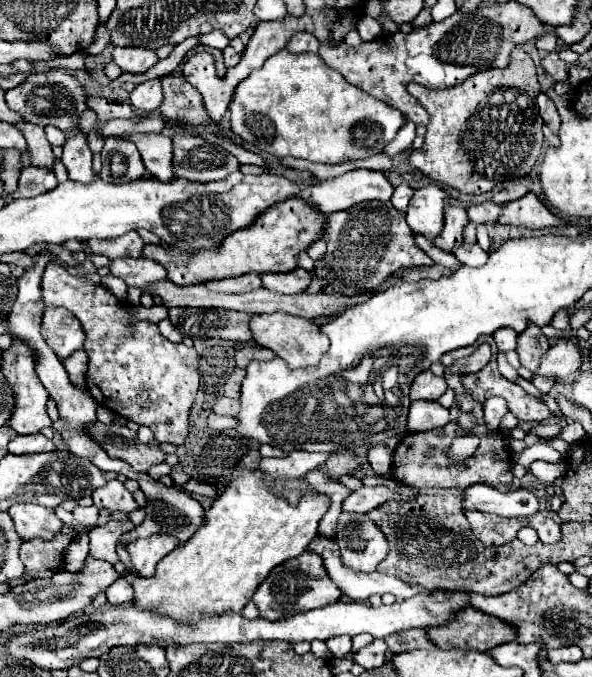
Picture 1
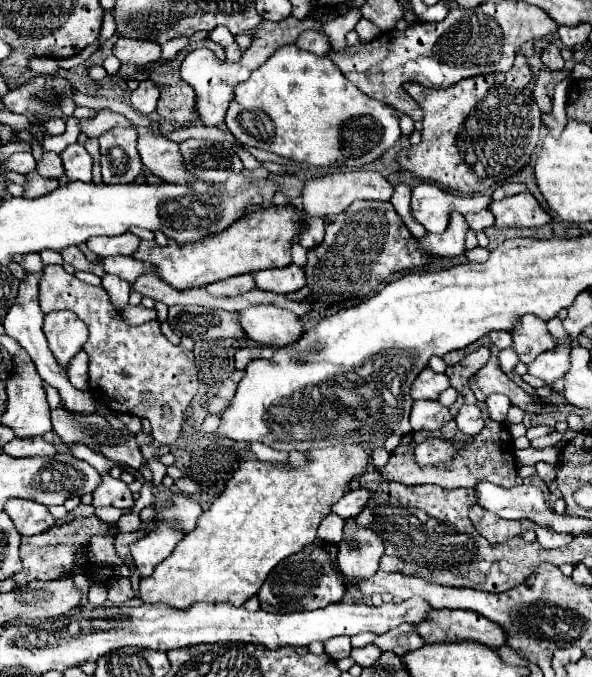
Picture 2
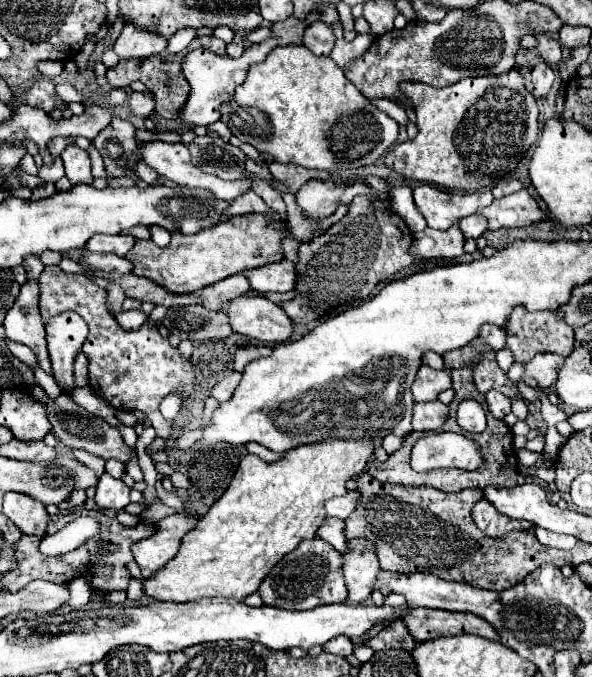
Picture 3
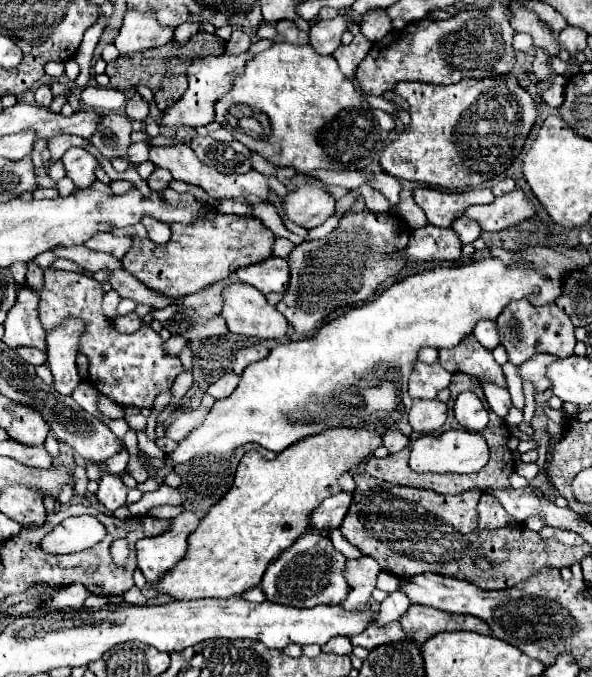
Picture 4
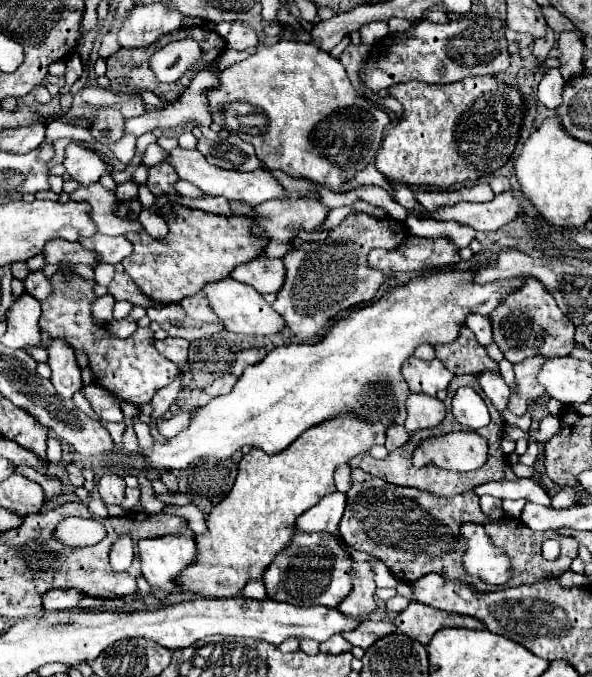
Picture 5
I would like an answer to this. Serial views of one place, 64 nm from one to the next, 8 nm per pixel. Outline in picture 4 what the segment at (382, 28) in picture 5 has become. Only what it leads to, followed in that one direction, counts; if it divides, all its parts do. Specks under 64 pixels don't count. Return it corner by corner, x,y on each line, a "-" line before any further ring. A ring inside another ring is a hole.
374,8
374,10
368,10
368,12
364,14
360,32
362,32
370,42
382,40
390,30
392,30
392,20
388,18
388,14
386,14
382,8

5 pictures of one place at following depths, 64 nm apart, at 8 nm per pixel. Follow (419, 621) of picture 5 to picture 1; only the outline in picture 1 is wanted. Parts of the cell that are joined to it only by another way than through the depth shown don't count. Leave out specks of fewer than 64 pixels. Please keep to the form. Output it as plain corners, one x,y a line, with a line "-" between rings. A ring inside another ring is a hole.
476,608
462,610
454,620
444,624
444,628
428,628
428,638
442,650
462,648
486,652
498,644
516,640
516,628
488,616

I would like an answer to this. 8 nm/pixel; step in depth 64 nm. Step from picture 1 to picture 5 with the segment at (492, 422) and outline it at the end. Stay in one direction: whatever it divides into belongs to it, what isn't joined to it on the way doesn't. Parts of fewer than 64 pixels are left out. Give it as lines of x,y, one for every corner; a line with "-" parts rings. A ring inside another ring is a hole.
484,372
478,376
480,380
480,386
486,394
486,398
494,404
494,408
502,414
506,410
506,404
508,404
508,398
510,398
510,388
506,386
506,382
502,380
502,376
498,374
490,374
490,372

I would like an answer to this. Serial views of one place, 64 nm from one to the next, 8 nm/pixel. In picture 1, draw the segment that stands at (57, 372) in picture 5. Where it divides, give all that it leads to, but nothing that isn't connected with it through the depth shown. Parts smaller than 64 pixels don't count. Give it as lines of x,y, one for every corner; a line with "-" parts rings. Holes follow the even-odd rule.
44,308
42,336
56,356
60,356
60,360
80,350
84,342
82,324
66,308

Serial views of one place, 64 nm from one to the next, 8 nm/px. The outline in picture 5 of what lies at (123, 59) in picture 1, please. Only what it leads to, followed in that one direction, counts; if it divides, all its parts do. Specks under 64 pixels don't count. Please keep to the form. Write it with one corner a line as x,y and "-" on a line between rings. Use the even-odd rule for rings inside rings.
164,4
136,6
128,12
118,32
118,44
122,48
146,48
158,42
162,36
178,30
180,24
182,16
168,12

